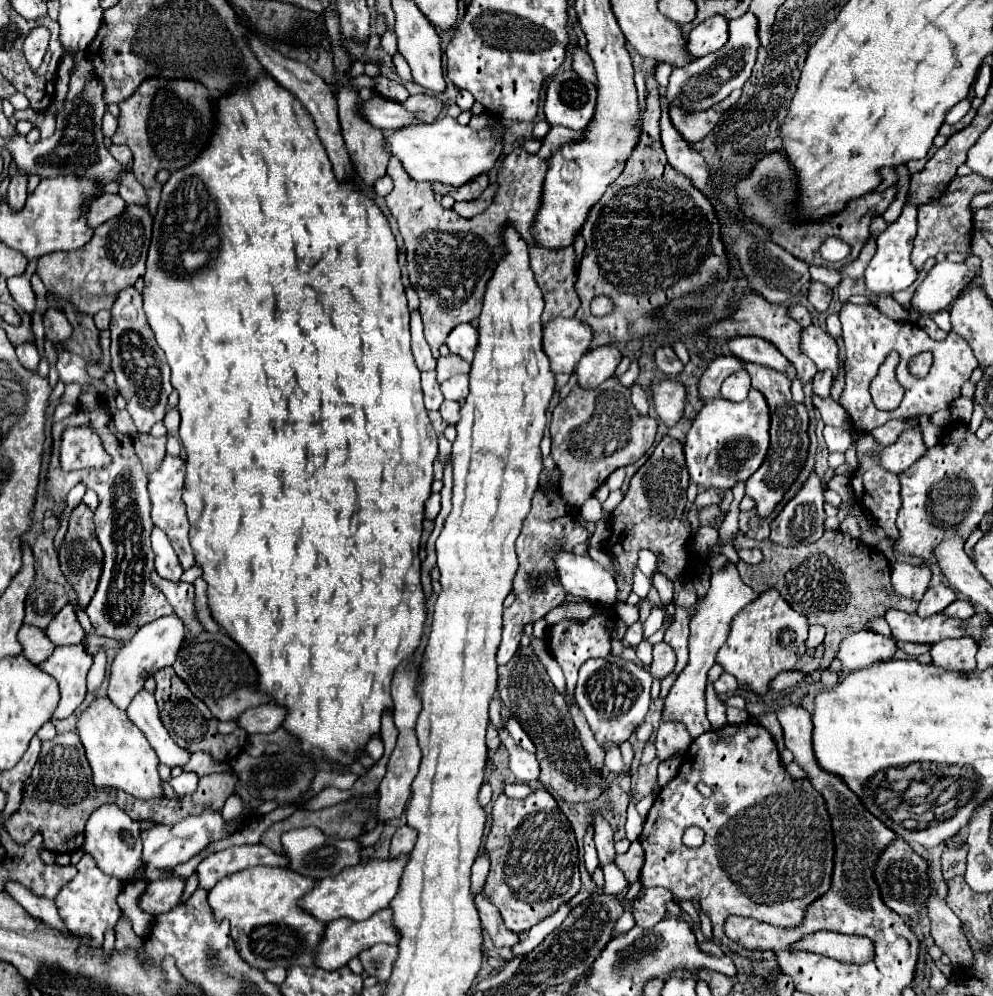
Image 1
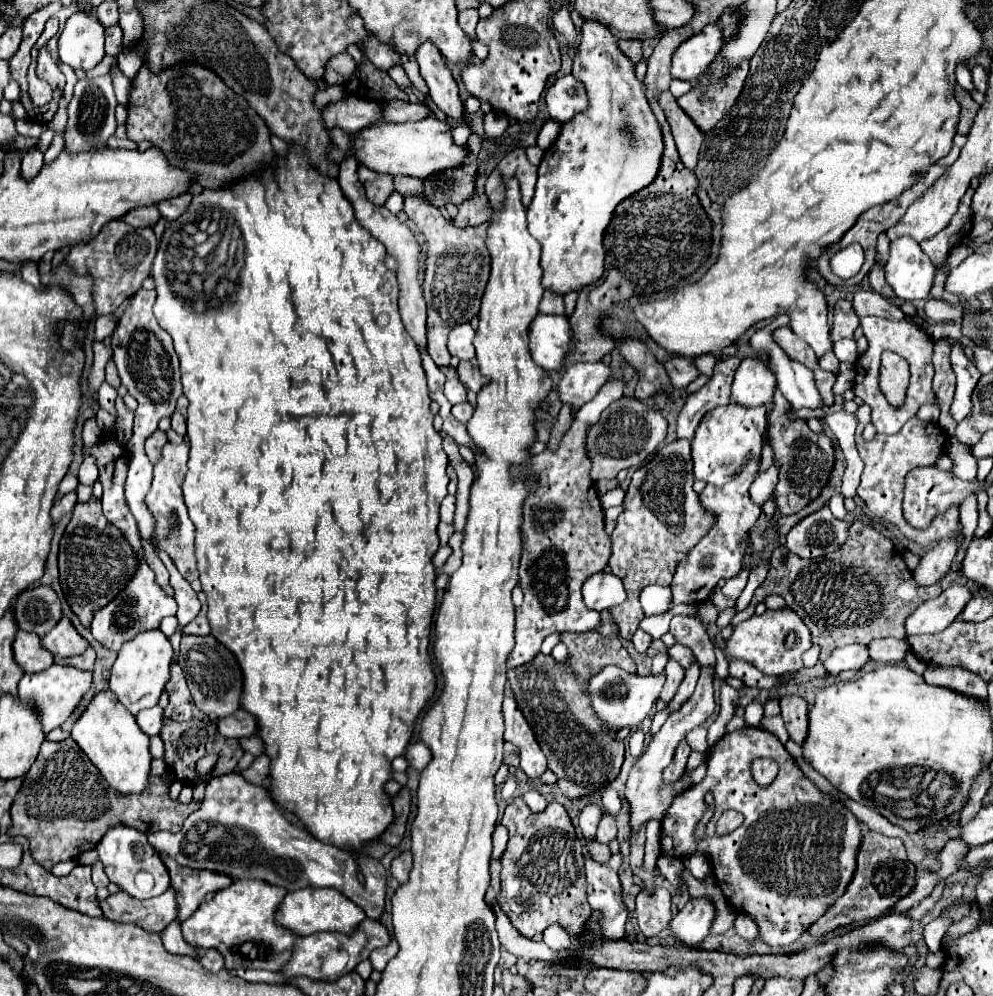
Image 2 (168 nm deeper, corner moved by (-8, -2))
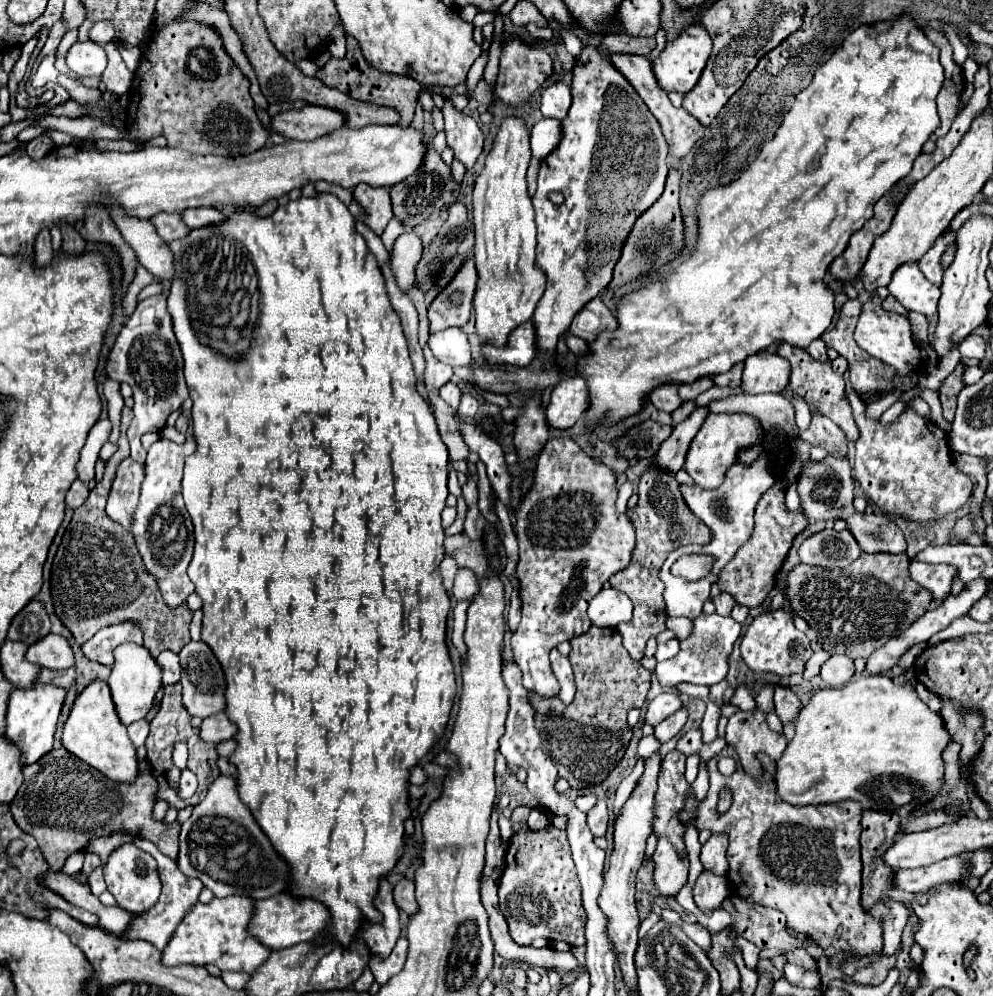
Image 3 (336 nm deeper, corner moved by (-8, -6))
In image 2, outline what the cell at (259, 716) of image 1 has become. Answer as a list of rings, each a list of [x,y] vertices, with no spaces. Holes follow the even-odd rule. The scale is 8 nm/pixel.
[[[240,709],[234,715],[228,715],[228,717],[220,719],[218,721],[218,731],[224,737],[236,737],[236,739],[250,737],[250,735],[258,733],[258,719],[252,717],[248,711]]]

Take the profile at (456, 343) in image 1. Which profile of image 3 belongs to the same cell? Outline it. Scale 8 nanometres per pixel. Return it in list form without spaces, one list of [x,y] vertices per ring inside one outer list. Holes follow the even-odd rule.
[[[450,327],[438,333],[432,333],[426,341],[432,355],[446,365],[470,365],[470,343],[466,333],[460,327]]]

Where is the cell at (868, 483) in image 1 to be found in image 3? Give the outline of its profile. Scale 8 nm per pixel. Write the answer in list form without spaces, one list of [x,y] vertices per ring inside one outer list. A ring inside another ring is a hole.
[[[848,389],[846,397],[854,411],[860,439],[856,441],[854,477],[860,481],[866,497],[884,513],[904,515],[912,521],[934,521],[934,513],[950,513],[960,509],[972,495],[972,481],[960,473],[950,459],[950,447],[944,433],[912,407],[906,407],[898,419],[882,425],[878,419],[864,415],[864,399],[856,389]]]

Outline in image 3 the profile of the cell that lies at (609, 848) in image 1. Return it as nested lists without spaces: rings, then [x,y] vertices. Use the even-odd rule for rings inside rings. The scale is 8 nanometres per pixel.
[[[598,799],[596,805],[586,813],[588,815],[588,827],[594,833],[594,837],[604,837],[608,829],[608,811],[606,811],[606,801]]]

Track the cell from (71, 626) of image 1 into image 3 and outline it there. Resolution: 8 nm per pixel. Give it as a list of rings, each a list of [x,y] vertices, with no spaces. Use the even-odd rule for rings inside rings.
[[[46,635],[28,647],[26,659],[42,669],[68,669],[74,665],[74,653],[68,641],[60,635]]]

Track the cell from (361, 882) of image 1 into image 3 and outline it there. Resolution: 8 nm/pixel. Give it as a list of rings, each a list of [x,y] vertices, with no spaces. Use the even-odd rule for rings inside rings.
[[[280,893],[280,895],[274,895],[272,899],[254,901],[248,933],[252,933],[252,937],[260,941],[264,947],[268,947],[270,951],[280,951],[284,947],[292,947],[296,943],[316,939],[320,931],[326,927],[328,919],[330,919],[328,909],[322,903],[314,899],[296,899],[286,893]]]

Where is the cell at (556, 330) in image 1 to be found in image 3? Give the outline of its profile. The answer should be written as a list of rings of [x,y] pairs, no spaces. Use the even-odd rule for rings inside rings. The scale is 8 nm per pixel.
[[[532,321],[522,323],[508,337],[508,347],[492,347],[490,343],[482,343],[482,357],[492,365],[518,365],[526,367],[536,357],[536,333]]]

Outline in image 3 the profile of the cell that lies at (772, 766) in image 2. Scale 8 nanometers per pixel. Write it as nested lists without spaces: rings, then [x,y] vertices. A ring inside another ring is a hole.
[[[760,709],[754,711],[736,711],[726,725],[726,743],[732,745],[740,757],[740,763],[744,769],[758,777],[762,771],[762,765],[756,759],[756,753],[766,753],[772,759],[780,759],[786,737],[782,733],[770,731],[766,723],[766,715]]]

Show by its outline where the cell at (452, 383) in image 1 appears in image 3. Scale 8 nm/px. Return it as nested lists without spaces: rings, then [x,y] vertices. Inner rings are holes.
[[[446,383],[444,387],[440,387],[440,397],[450,405],[450,407],[458,407],[458,403],[460,403],[460,389],[458,389],[458,385],[456,383]]]

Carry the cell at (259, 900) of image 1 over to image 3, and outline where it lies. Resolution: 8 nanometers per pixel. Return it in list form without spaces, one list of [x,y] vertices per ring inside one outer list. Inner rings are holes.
[[[224,897],[212,899],[208,905],[196,903],[176,927],[172,939],[162,951],[164,965],[216,965],[222,971],[244,971],[254,973],[270,955],[270,949],[264,949],[256,939],[252,939],[246,931],[246,925],[252,917],[252,903],[254,899],[248,897]]]

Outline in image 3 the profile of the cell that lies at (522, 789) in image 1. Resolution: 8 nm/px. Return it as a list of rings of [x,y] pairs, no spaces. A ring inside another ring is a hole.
[[[540,807],[532,809],[532,813],[530,813],[530,817],[528,817],[528,827],[530,827],[532,831],[538,831],[538,829],[544,829],[544,827],[548,827],[548,825],[550,825],[550,815],[548,815],[544,809],[540,809]]]

